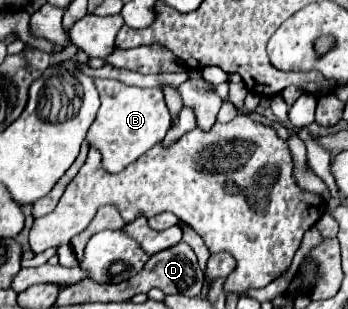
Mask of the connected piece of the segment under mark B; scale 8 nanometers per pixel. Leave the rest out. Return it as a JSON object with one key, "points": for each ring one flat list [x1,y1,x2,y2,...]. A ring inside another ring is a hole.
{"points":[[95,78,93,82,101,96,101,108,85,140,91,148,101,152,103,168,111,174,117,174,165,138,165,132,171,128,171,116,165,106,163,90,159,88,135,88,119,80,101,78]]}

